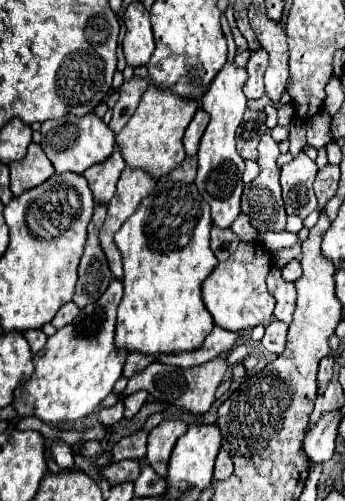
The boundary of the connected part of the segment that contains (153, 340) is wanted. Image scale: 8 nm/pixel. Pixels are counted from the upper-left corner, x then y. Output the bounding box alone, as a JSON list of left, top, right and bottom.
[115,180,217,356]

